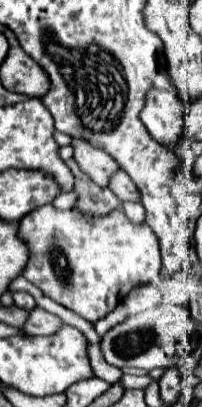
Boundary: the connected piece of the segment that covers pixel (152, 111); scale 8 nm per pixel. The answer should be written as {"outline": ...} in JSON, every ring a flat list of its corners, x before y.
{"outline":[[150,88,140,112,140,120,148,128,150,136,160,144,176,144,184,132,184,108,174,92]]}

